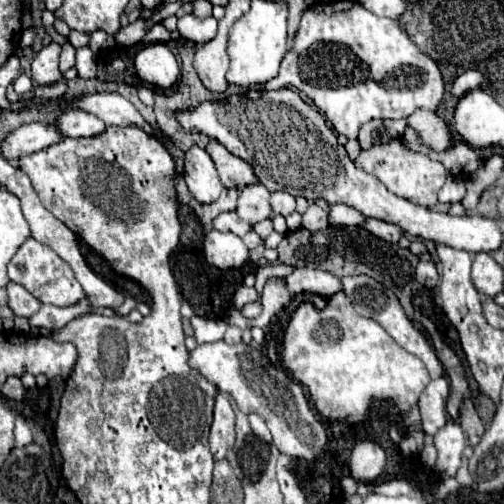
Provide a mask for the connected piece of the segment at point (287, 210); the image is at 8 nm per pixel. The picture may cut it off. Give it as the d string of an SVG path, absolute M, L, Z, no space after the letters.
M272 193L270 197L270 207L276 215L288 217L296 209L296 199L290 193Z

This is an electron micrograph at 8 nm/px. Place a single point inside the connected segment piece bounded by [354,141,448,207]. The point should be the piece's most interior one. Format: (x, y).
(411, 176)

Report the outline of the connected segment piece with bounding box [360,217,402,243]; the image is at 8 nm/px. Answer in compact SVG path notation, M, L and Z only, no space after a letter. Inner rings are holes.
M364 217L364 221L360 223L360 229L366 229L372 235L376 235L376 237L388 241L388 243L398 243L398 239L402 235L402 229L398 229L396 225L390 225L386 221L372 219L372 217Z

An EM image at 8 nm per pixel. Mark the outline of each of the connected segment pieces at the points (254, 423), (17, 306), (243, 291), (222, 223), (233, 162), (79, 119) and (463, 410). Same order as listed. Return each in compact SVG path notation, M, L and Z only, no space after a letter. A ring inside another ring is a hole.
M250 415L250 427L252 427L252 431L254 431L254 435L256 435L258 439L262 439L262 441L272 441L272 435L270 435L266 423L264 423L258 415Z
M8 283L8 295L10 295L10 303L8 307L14 311L16 317L26 317L30 319L32 315L38 313L40 309L40 301L36 297L32 297L22 285L16 285L16 283Z
M240 287L240 289L236 291L236 295L234 295L232 305L234 305L236 309L242 309L244 305L254 303L256 299L258 299L258 293L256 293L256 289L254 289L254 287Z
M230 211L230 213L222 213L214 219L214 229L222 231L222 233L234 233L238 237L244 237L252 229L252 225L248 221L242 221L234 211Z
M210 141L206 151L210 153L210 157L212 157L212 161L214 161L216 169L218 169L218 175L220 175L220 181L222 181L224 187L242 191L246 185L258 183L258 177L254 175L252 165L246 163L244 159L232 155L218 141Z
M76 109L56 117L54 121L58 121L58 129L62 129L66 137L92 137L106 129L106 125L98 117Z
M466 399L462 403L462 407L460 407L460 427L462 427L462 431L468 437L468 445L476 447L478 441L482 439L484 423L480 421L480 417L478 417L478 413L476 413L476 409L474 409L470 399Z

